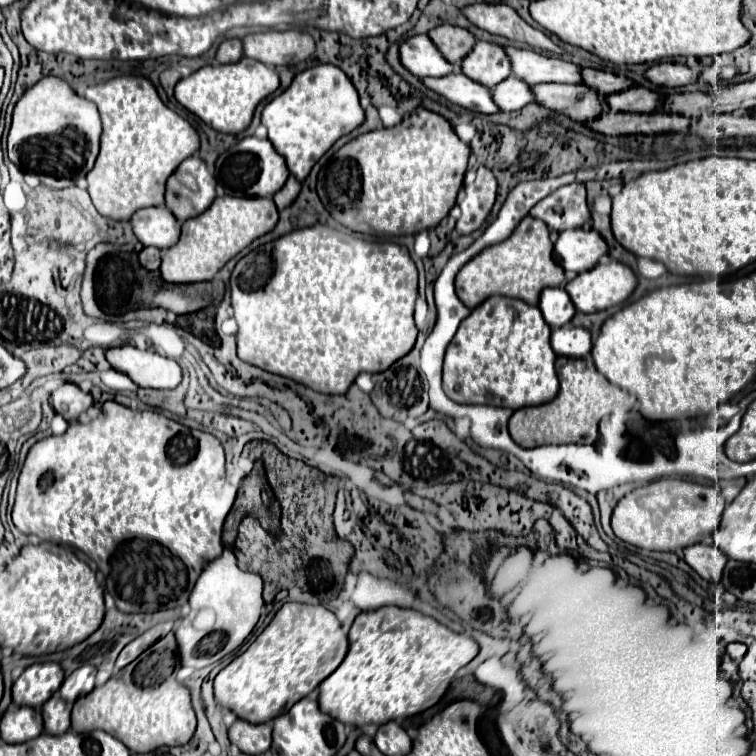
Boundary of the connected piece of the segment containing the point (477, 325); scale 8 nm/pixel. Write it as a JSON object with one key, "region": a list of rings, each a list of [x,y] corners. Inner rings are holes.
{"region":[[[492,296],[462,320],[456,336],[448,344],[442,388],[458,404],[492,404],[512,410],[540,406],[558,394],[554,360],[550,328],[540,308],[516,298]]]}

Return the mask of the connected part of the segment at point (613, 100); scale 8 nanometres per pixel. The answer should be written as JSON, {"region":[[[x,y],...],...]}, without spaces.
{"region":[[[632,86],[622,92],[606,94],[602,100],[610,110],[616,112],[656,112],[656,102],[660,102],[660,94],[648,88]]]}

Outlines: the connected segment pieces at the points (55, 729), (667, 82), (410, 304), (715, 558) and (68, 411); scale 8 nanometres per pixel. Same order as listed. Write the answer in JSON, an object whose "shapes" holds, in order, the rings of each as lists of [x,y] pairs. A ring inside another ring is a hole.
{"shapes":[[[[58,692],[52,694],[52,698],[42,708],[44,718],[44,732],[52,736],[62,736],[70,730],[70,708],[64,704]]],[[[662,62],[662,64],[654,64],[644,72],[644,78],[650,80],[656,86],[668,86],[668,88],[676,88],[676,86],[686,86],[690,82],[696,80],[696,72],[692,72],[688,66],[684,64],[674,64],[674,62]]],[[[322,224],[294,230],[244,256],[232,272],[230,292],[238,322],[238,356],[324,394],[344,394],[360,372],[388,370],[414,348],[418,336],[414,324],[418,270],[408,248],[394,242],[368,242]]],[[[694,544],[684,548],[684,560],[708,582],[720,582],[724,566],[728,562],[728,558],[716,546],[706,544]]],[[[68,382],[52,392],[52,406],[70,422],[92,406],[92,396],[84,394],[76,384]]]]}

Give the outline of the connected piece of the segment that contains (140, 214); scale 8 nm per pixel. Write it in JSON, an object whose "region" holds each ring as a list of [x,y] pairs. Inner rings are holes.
{"region":[[[166,206],[142,208],[132,216],[130,222],[136,238],[144,246],[156,246],[160,250],[168,250],[180,238],[180,224]]]}

